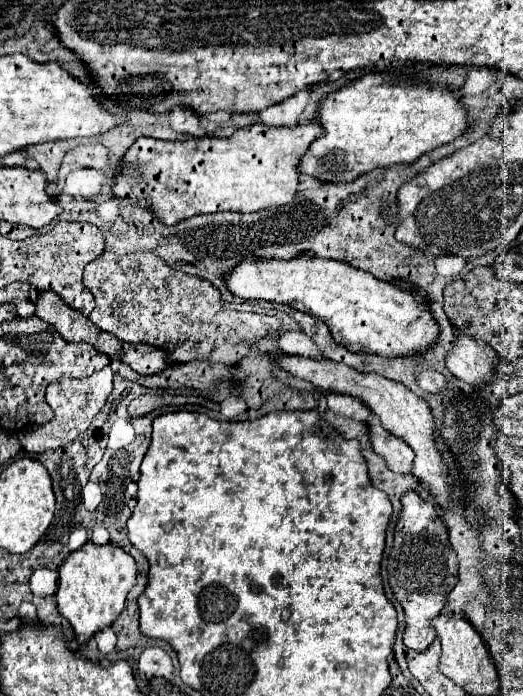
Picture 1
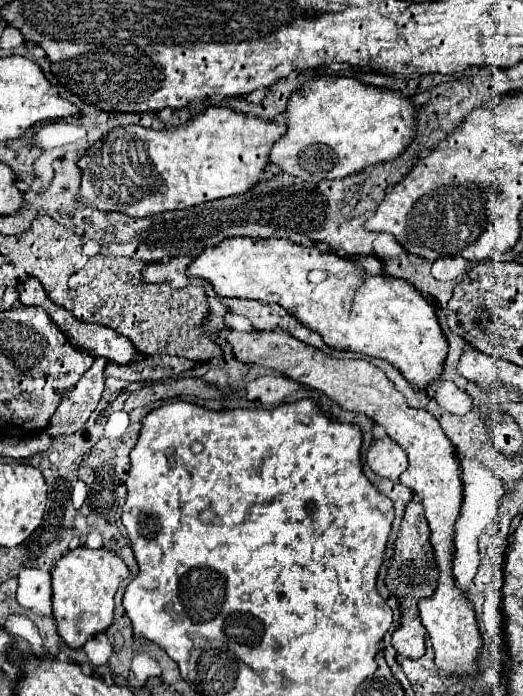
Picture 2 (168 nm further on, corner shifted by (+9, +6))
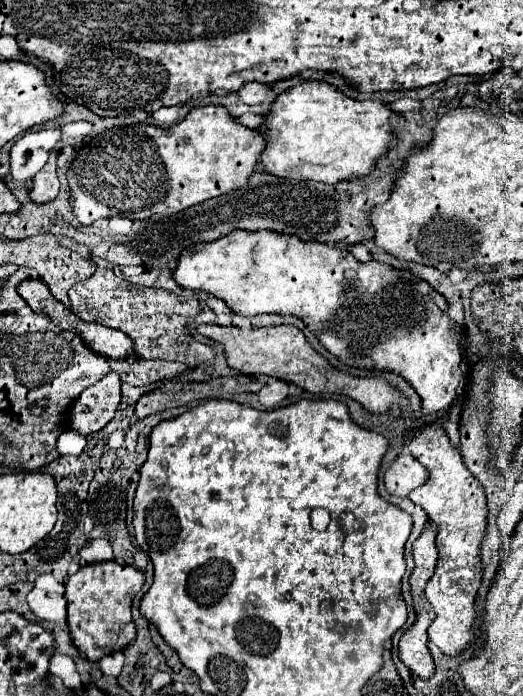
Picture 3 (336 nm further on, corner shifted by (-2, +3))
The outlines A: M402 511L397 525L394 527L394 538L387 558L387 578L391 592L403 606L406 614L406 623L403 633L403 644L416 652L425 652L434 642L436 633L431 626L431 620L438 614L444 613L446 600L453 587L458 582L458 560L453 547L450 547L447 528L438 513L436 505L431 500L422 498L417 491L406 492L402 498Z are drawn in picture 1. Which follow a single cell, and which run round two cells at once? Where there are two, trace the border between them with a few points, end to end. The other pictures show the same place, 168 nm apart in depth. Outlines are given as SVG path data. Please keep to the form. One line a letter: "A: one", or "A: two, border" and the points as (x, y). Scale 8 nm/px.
A: one

